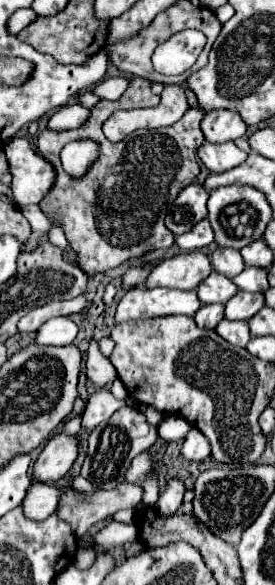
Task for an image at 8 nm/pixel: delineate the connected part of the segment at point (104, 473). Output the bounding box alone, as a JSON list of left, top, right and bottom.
[81,408,157,490]

